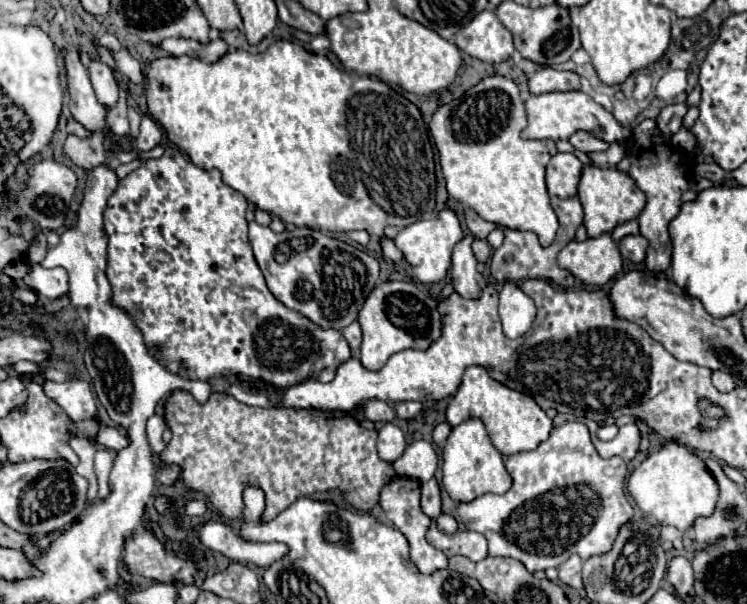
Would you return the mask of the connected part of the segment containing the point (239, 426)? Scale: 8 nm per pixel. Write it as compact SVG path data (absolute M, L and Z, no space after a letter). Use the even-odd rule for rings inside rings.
M175 390L165 402L165 422L171 428L173 438L161 454L161 460L179 464L183 468L183 484L195 492L203 492L205 498L229 520L243 518L243 490L247 486L265 492L261 522L269 522L297 498L327 490L345 492L345 500L353 508L369 512L379 504L383 486L395 478L393 466L377 456L377 432L365 430L349 412L325 412L315 408L255 408L223 394L211 394L205 404L199 404L189 392Z

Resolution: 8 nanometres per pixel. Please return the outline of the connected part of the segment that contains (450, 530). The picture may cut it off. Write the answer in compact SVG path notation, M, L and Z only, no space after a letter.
M441 514L441 516L437 518L437 528L439 528L441 532L445 532L445 534L455 534L455 532L459 530L457 520L455 520L451 514Z

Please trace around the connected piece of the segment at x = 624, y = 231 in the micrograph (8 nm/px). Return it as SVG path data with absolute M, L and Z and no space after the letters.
M629 220L629 222L619 224L619 226L611 232L611 236L613 236L613 240L619 242L623 236L627 236L627 234L631 234L631 232L639 232L639 224L637 224L637 220Z

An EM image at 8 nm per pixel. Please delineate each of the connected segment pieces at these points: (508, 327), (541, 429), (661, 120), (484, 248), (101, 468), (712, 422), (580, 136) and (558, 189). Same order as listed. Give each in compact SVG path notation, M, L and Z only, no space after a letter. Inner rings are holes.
M507 282L499 294L499 316L503 332L509 338L519 338L535 320L535 304L517 284Z
M469 366L465 370L463 382L459 390L451 396L449 406L447 406L447 422L451 426L461 424L463 420L473 418L473 416L483 420L493 446L503 456L537 448L543 440L547 440L553 428L553 420L539 408L539 404L531 396L523 396L523 392L515 392L507 386L501 386L489 376L489 372L483 366Z
M669 104L661 110L661 114L657 116L657 124L659 124L659 130L665 132L667 136L673 136L681 124L683 124L683 116L687 114L687 104Z
M475 238L475 242L473 242L473 252L475 252L475 258L477 258L479 262L485 262L485 260L491 256L491 246L487 244L487 240Z
M97 450L95 454L95 474L99 480L99 498L107 498L109 496L109 472L113 466L113 458L115 454L111 450Z
M707 398L699 400L699 412L701 412L701 428L703 430L715 430L719 426L719 422L727 416L721 406L713 404Z
M579 130L575 132L569 142L577 148L577 150L583 150L583 152L593 152L593 150L607 150L609 144L601 138L595 138L591 132L585 132L585 130Z
M555 154L547 164L547 190L551 196L567 198L577 194L583 164L575 154Z

